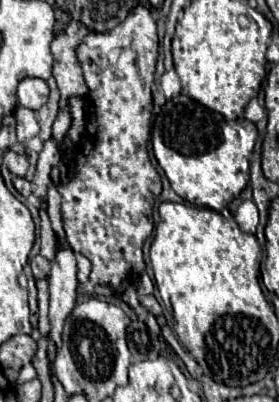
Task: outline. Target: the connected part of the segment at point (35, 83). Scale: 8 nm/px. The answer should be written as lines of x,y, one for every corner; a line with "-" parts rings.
25,78
17,86
17,100
29,110
39,110
49,96
49,88
41,78

